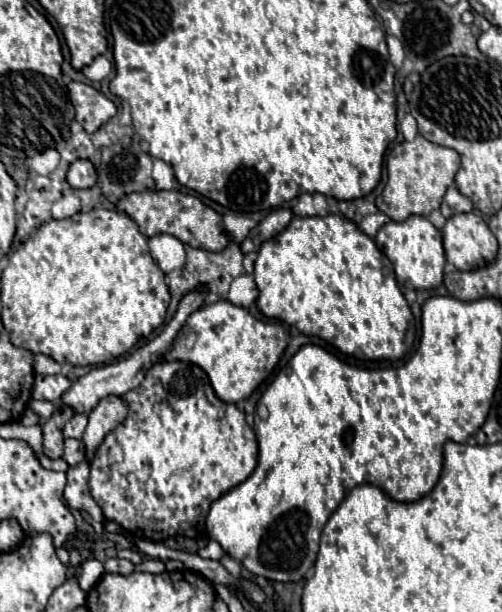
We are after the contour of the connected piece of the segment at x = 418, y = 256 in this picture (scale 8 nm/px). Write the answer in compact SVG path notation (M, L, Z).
M413 215L401 223L391 221L383 225L375 235L377 247L389 257L395 269L397 283L405 289L437 289L443 285L443 269L445 269L445 249L443 237L437 227L429 223L427 217Z

